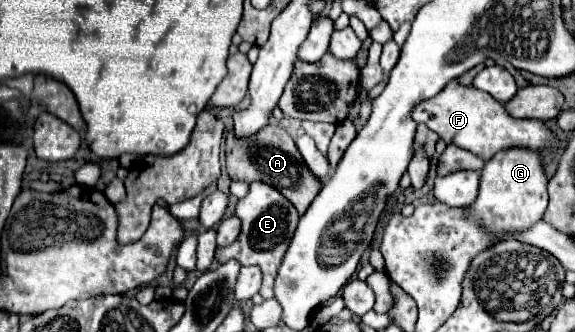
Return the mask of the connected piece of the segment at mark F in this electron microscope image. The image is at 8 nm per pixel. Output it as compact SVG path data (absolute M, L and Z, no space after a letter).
M458 80L448 82L448 86L444 86L444 90L440 94L436 94L434 98L420 102L420 106L416 106L416 110L412 110L412 118L416 122L426 124L446 144L454 144L464 150L470 150L484 160L490 160L498 150L506 150L512 146L542 150L544 146L556 144L554 134L546 128L544 122L516 120L488 92L476 90L474 86L462 86L462 84L458 84Z

